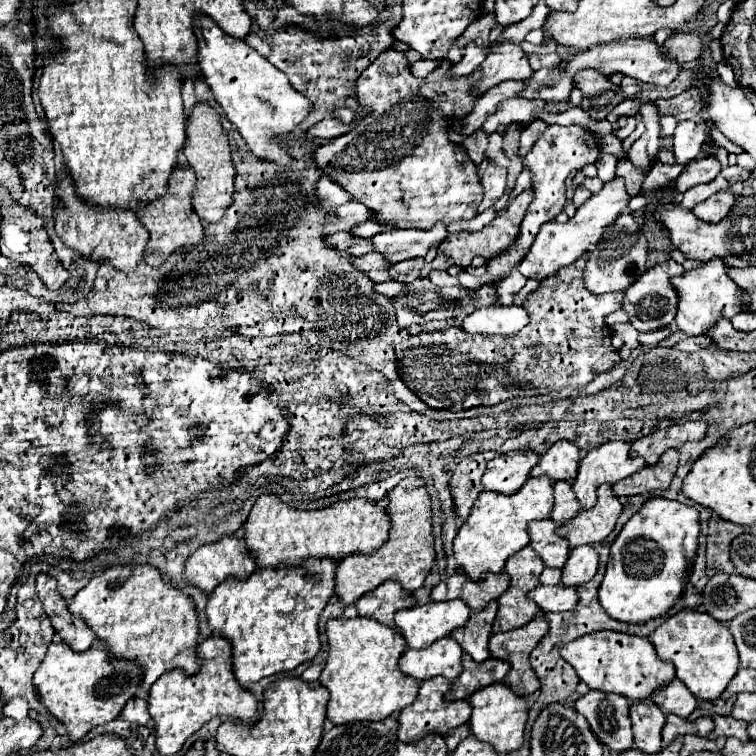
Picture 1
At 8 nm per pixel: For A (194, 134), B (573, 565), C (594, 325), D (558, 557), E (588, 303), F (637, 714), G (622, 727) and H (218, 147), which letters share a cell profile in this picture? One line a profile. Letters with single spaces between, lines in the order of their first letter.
A H
B
C E
D
F
G

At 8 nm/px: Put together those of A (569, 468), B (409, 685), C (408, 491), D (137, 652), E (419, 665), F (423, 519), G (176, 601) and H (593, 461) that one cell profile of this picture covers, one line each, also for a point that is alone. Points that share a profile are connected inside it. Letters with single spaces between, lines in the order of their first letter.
A
B
C F
D G
E
H

